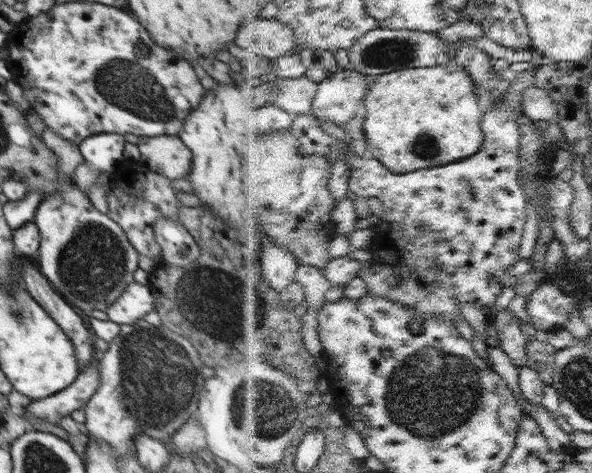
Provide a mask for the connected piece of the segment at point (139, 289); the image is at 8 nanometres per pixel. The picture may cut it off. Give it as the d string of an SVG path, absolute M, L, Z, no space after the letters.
M132 282L105 312L110 321L122 325L134 323L154 309L154 297L148 285Z

